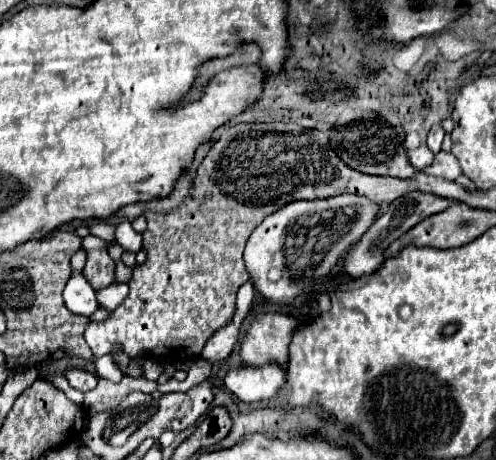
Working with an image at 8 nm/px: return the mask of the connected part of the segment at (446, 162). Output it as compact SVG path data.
M443 150L439 151L439 154L435 154L435 162L431 168L423 170L425 174L429 176L439 176L439 178L445 178L445 180L457 180L463 172L461 172L461 166L459 166L459 160L451 154Z

